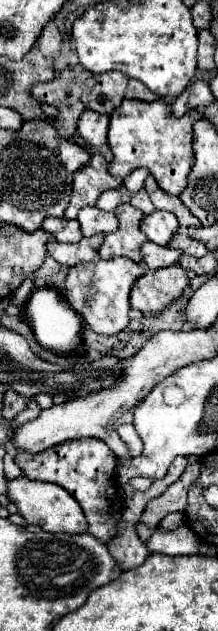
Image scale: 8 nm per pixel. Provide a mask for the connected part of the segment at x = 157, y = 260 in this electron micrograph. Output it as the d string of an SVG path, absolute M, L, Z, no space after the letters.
M146 242L142 246L142 260L150 270L158 270L158 268L166 268L178 262L180 258L180 250L168 248L168 246L156 246L154 242Z

